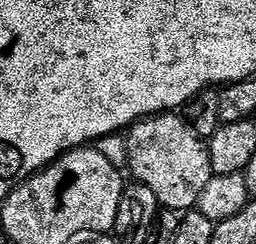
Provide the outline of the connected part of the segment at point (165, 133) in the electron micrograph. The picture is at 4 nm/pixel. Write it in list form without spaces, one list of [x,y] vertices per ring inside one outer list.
[[[183,114],[150,115],[127,128],[126,140],[126,167],[128,171],[132,170],[131,178],[153,191],[161,208],[187,213],[199,204],[202,189],[210,185],[213,177],[210,153],[206,150],[205,140],[194,133]]]

